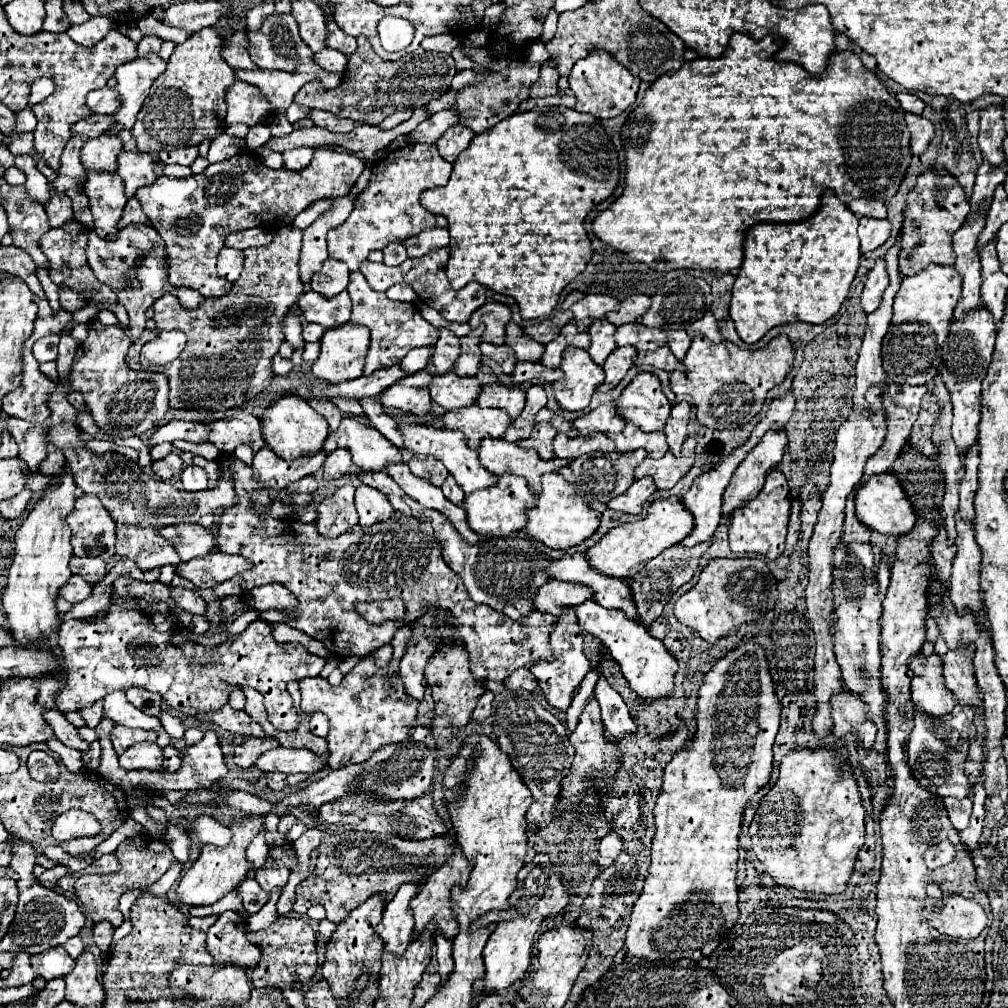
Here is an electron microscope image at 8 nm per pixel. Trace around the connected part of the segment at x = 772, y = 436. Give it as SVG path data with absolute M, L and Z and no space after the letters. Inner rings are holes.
M769 431L763 439L749 451L743 463L733 473L729 487L723 493L723 515L731 515L737 507L753 499L765 481L769 469L773 469L787 447L787 431Z

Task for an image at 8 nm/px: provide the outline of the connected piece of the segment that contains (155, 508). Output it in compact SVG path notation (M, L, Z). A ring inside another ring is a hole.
M51 425L47 431L49 443L57 445L57 449L65 453L75 483L83 489L83 493L97 495L117 525L137 523L137 525L165 527L177 523L197 523L199 517L207 513L221 515L225 509L231 509L239 501L235 493L235 481L233 481L233 459L229 459L227 455L223 457L219 455L217 459L219 465L217 487L197 491L197 493L187 493L187 491L175 491L175 487L169 481L151 479L135 465L135 461L121 457L121 453L97 455L89 451L81 435L83 431L77 425Z

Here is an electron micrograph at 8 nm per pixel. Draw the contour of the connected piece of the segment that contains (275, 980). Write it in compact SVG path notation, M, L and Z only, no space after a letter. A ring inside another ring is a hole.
M279 915L271 927L263 931L249 933L249 941L257 943L261 949L261 965L257 971L251 975L253 987L261 985L271 985L277 989L291 987L293 983L307 983L315 975L315 965L317 965L317 939L315 931L311 929L309 923L305 923L301 917L289 917L289 915Z

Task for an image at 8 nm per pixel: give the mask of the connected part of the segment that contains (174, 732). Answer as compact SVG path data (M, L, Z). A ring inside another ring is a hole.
M161 713L159 719L161 719L165 731L167 731L169 737L171 737L171 747L175 747L175 741L183 739L183 733L185 733L185 727L183 727L181 719L179 719L179 717L173 717L173 715L169 715L169 713Z

